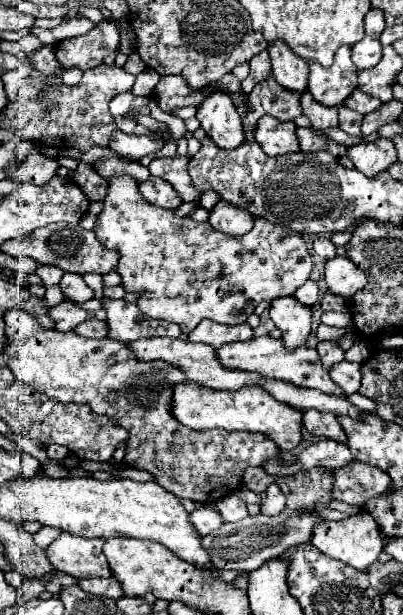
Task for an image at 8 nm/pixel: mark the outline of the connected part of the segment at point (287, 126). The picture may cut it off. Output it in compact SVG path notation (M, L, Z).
M272 116L260 118L260 124L256 126L256 142L268 156L300 152L296 138L296 124L294 122L280 124Z

